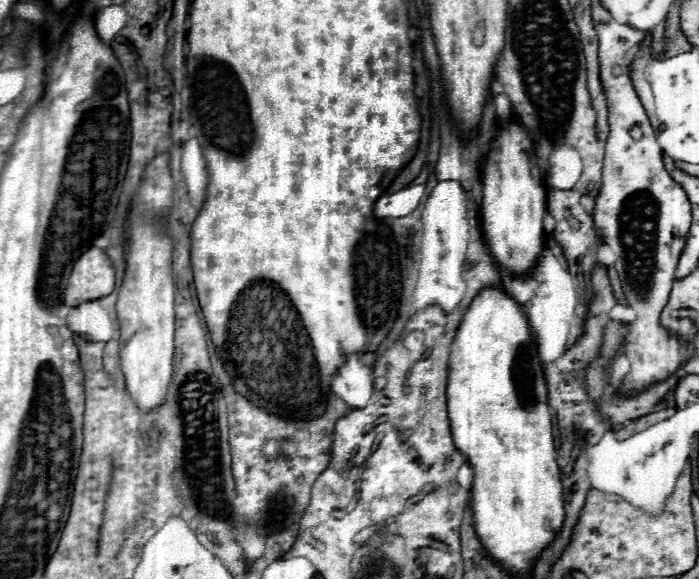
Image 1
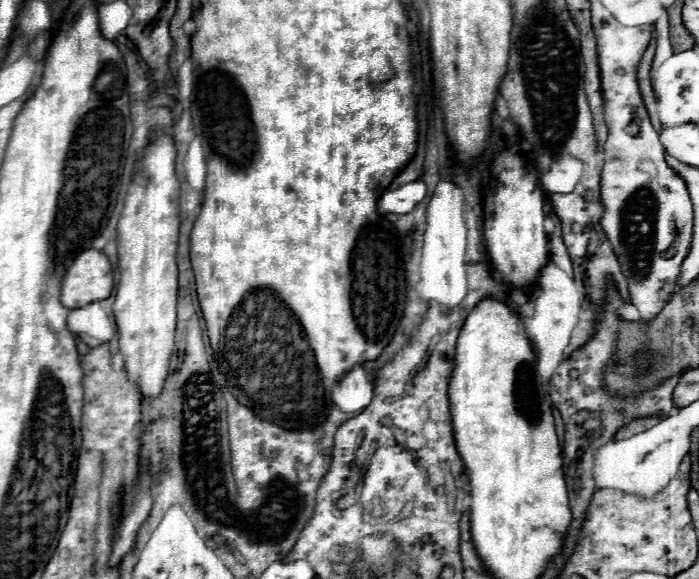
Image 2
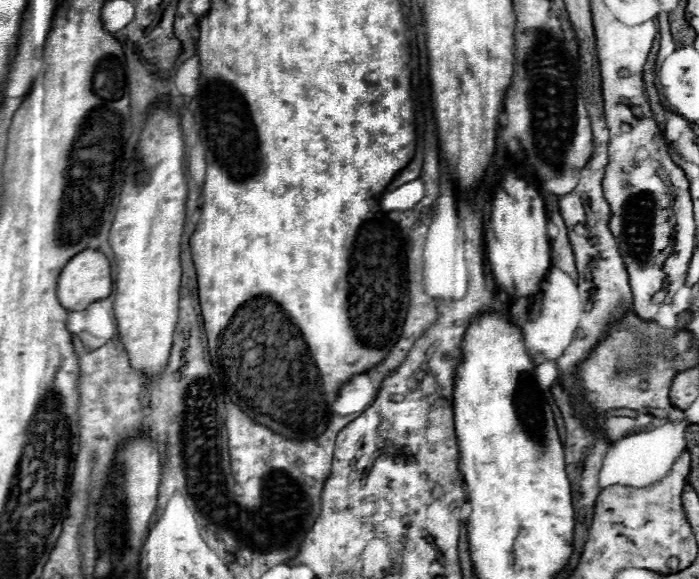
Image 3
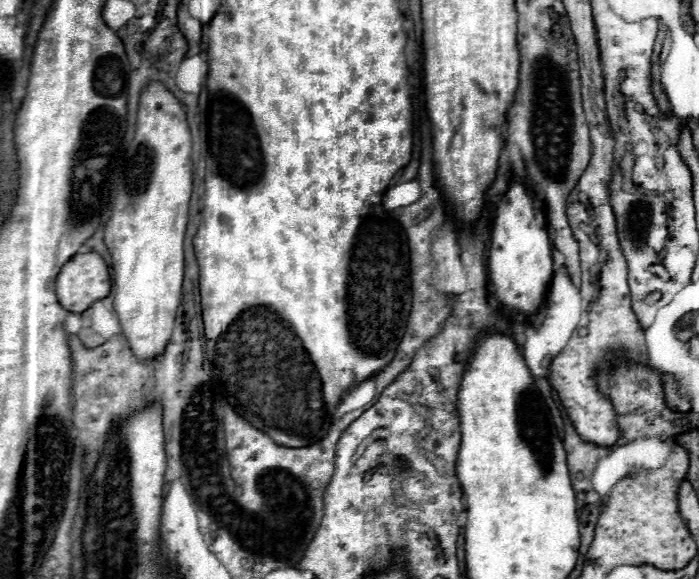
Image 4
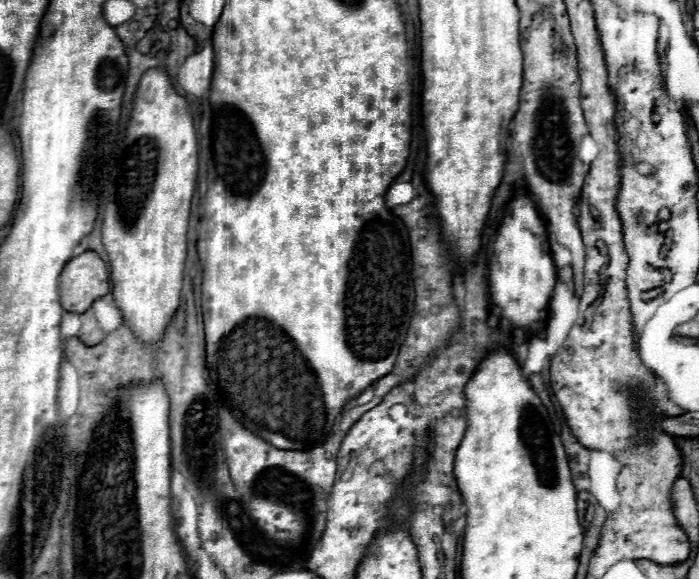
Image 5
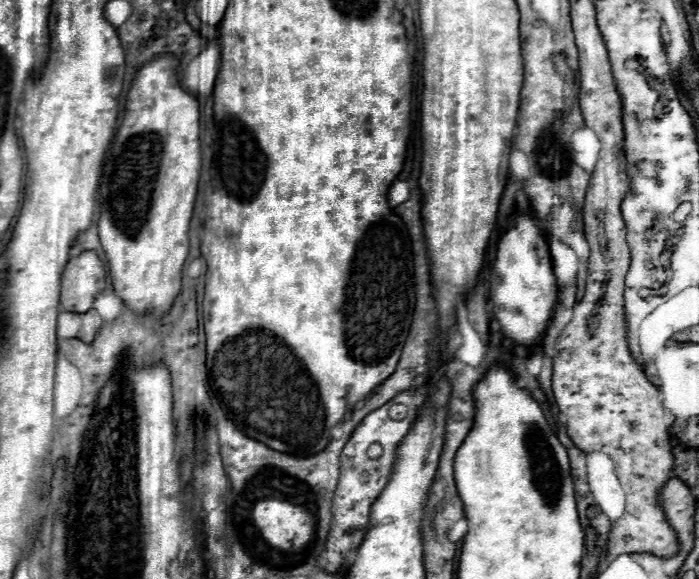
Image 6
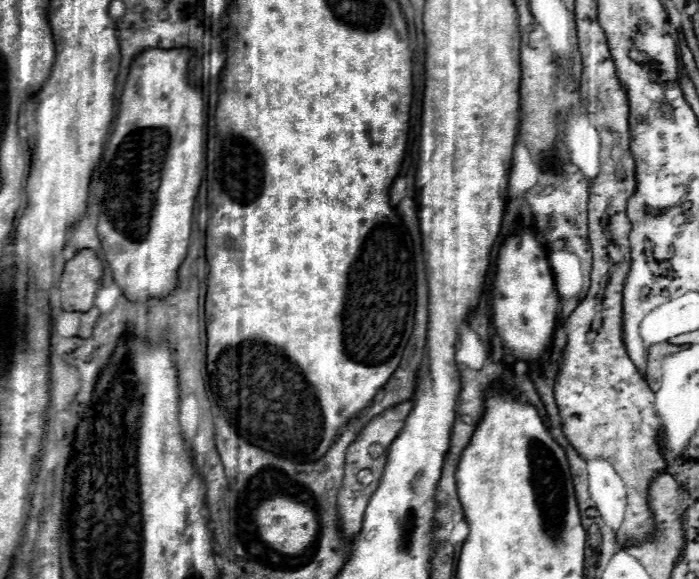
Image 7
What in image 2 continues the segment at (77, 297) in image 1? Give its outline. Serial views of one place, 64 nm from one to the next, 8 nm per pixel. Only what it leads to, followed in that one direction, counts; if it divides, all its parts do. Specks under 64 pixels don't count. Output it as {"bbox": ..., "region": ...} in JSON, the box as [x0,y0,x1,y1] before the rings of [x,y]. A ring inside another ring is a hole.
{"bbox":[60,250,114,308],"region":[[[84,250],[74,258],[62,280],[60,302],[66,308],[82,308],[86,304],[104,300],[114,286],[112,264],[100,250]]]}

